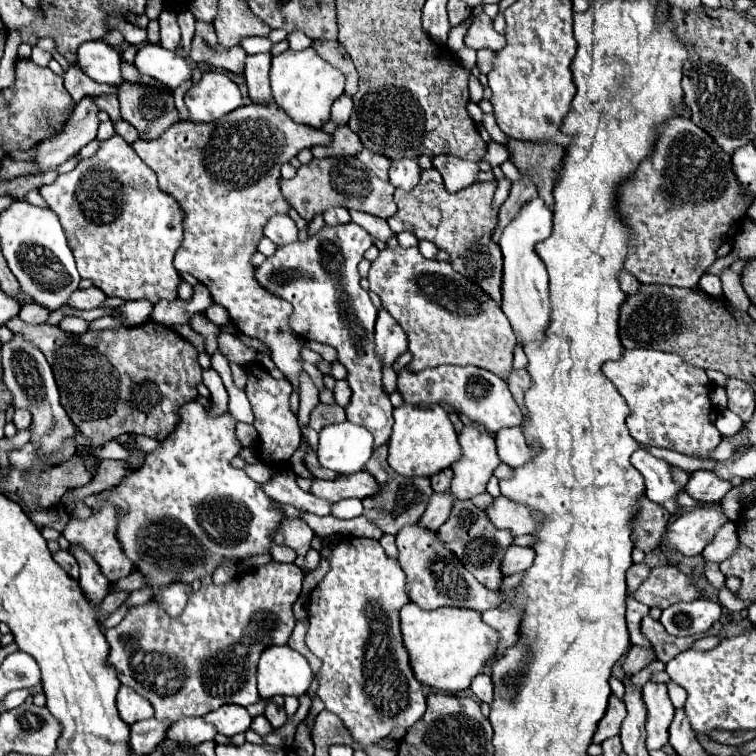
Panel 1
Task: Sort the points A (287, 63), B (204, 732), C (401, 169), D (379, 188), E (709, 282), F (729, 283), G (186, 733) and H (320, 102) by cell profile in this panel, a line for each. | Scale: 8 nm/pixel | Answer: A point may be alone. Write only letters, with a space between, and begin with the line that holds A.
A H
B G
C
D
E
F

